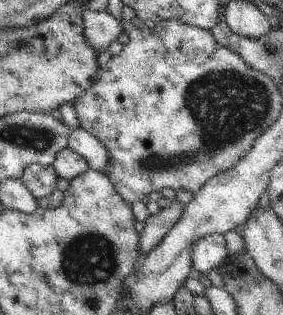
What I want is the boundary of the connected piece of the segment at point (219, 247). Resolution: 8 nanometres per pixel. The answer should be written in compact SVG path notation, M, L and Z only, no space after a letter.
M217 233L203 235L191 251L191 267L193 274L205 276L216 270L228 257L225 237Z

